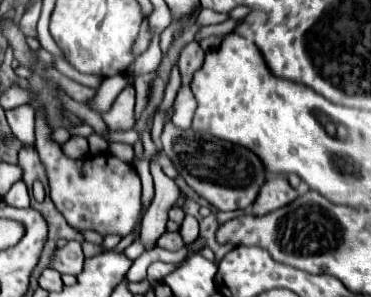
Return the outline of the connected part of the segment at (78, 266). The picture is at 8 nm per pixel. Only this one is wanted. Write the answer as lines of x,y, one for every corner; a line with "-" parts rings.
69,241
65,247
55,249
51,259
49,259
49,267
59,271
59,273
71,273
71,275
79,275
83,269
83,251
81,251
81,243
79,241

